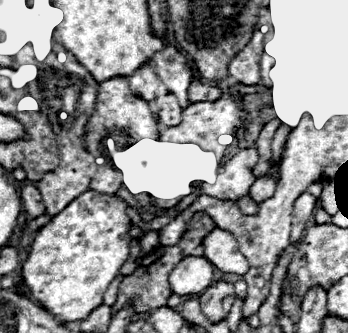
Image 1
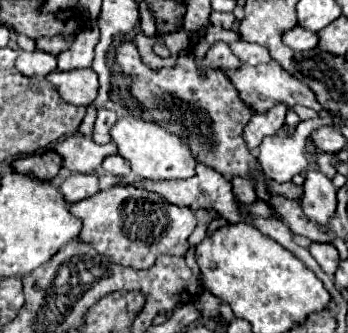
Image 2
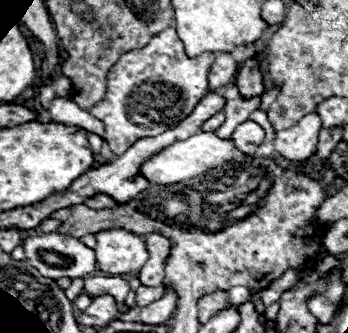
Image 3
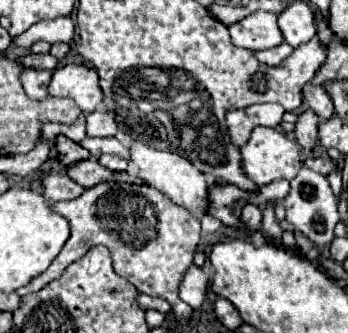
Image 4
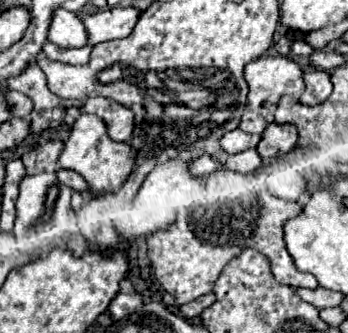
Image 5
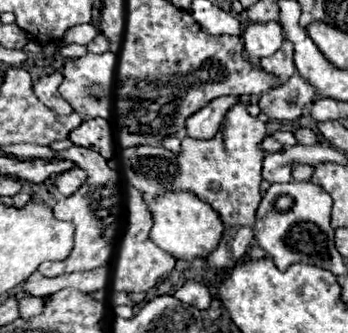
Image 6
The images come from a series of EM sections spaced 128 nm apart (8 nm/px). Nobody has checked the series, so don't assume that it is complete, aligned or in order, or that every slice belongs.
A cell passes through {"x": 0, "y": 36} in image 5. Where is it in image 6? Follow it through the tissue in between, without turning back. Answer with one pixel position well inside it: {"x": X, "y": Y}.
{"x": 344, "y": 51}

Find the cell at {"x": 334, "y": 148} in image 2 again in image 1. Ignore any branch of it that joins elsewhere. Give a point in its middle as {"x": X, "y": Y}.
{"x": 215, "y": 303}

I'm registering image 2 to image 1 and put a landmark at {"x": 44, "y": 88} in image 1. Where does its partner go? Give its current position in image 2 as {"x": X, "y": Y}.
{"x": 82, "y": 287}

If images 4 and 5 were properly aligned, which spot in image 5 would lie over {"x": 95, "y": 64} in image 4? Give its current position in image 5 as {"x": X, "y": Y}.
{"x": 256, "y": 63}

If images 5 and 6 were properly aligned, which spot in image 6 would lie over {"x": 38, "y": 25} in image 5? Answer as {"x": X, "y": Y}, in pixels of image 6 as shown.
{"x": 299, "y": 26}

